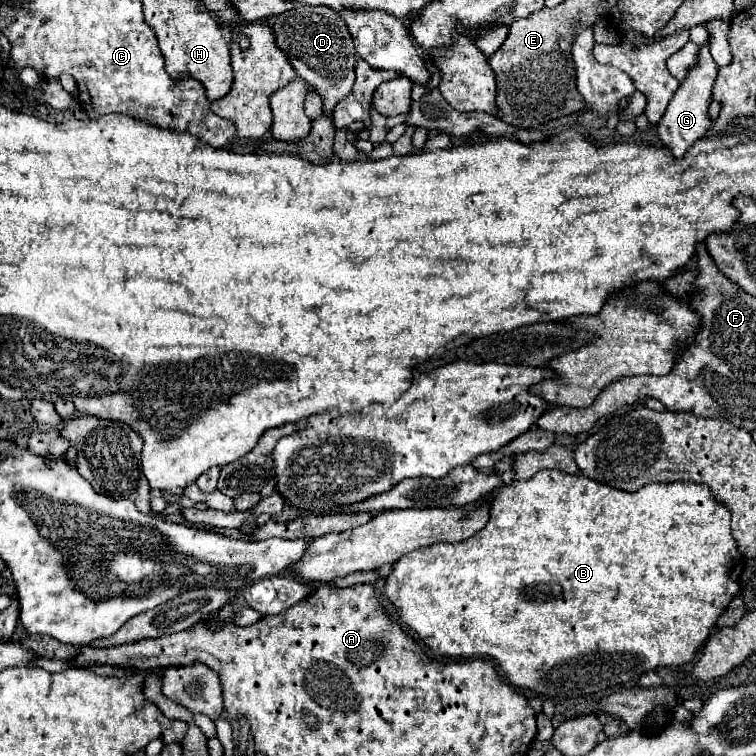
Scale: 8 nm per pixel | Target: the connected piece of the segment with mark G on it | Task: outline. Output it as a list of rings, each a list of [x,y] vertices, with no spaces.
[[[706,43],[706,45],[700,47],[698,61],[690,67],[690,71],[686,73],[686,79],[680,83],[678,91],[674,93],[666,113],[658,121],[658,135],[676,159],[684,157],[684,153],[694,145],[694,141],[704,137],[708,127],[710,127],[708,105],[712,101],[712,85],[714,85],[716,75],[718,75],[718,65],[714,63],[714,59],[710,55],[710,49],[708,49],[708,43]]]

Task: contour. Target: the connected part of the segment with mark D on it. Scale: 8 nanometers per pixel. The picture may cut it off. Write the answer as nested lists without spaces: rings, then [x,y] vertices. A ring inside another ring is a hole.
[[[298,5],[286,13],[276,15],[272,19],[272,31],[278,47],[286,51],[294,71],[322,97],[324,115],[330,117],[336,103],[350,93],[354,83],[356,51],[352,35],[346,23],[342,23],[342,17],[336,11],[330,11],[330,7]]]

